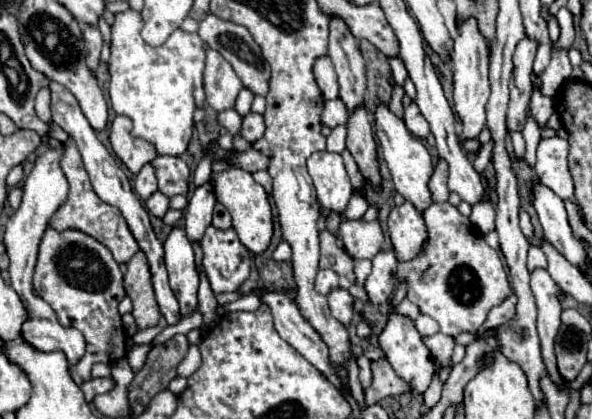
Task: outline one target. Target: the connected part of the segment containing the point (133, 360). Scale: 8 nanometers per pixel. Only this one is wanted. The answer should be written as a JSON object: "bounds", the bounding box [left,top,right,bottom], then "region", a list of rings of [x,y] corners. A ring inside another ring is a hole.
{"bounds":[125,344,151,372],"region":[[[127,344],[125,358],[129,360],[129,366],[131,366],[133,372],[137,372],[139,366],[145,364],[145,358],[147,358],[149,350],[151,350],[151,344],[145,344],[145,346],[139,346],[139,348],[133,348],[133,344]]]}

